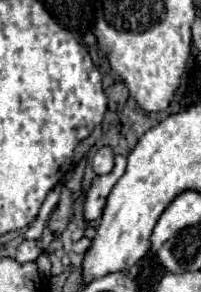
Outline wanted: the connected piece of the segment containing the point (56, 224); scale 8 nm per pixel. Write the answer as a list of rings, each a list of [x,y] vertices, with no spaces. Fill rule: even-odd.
[[[64,187],[62,189],[62,197],[60,197],[56,209],[52,211],[50,221],[48,221],[48,229],[54,235],[60,235],[68,227],[68,223],[70,223],[70,211],[72,211],[72,197],[70,197],[70,191]]]

